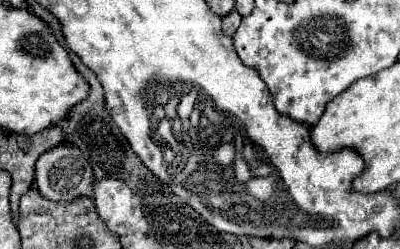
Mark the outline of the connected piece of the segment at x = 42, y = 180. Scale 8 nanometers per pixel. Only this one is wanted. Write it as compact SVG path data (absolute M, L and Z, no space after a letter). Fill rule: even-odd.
M63 143L47 153L43 153L37 159L37 175L35 175L35 183L39 193L49 199L49 201L75 201L77 197L89 197L93 201L93 169L89 165L89 161L83 157L83 153L69 143Z

